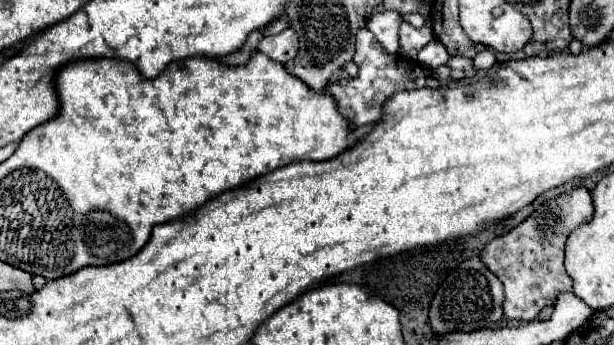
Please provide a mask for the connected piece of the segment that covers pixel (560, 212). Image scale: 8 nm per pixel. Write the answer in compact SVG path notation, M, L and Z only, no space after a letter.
M576 187L570 193L562 193L542 203L530 217L526 217L510 233L490 241L480 261L490 269L504 285L504 315L508 319L532 321L540 309L552 305L560 291L572 289L572 279L564 269L564 243L572 229L586 223L594 215L592 195L586 187Z

